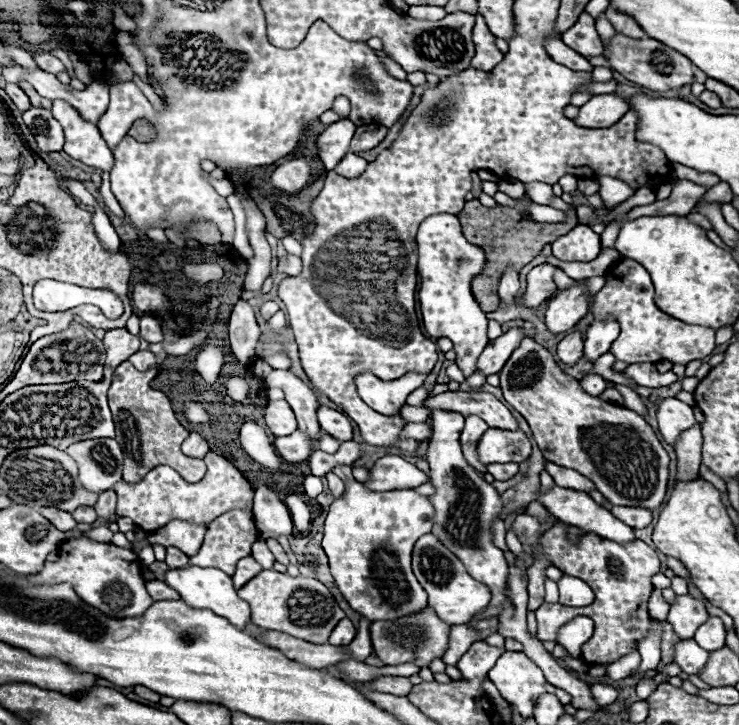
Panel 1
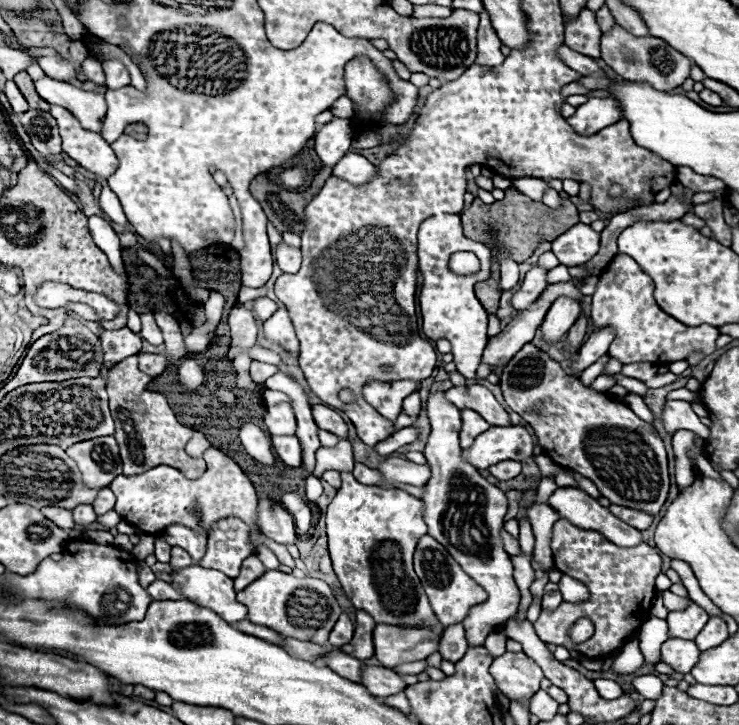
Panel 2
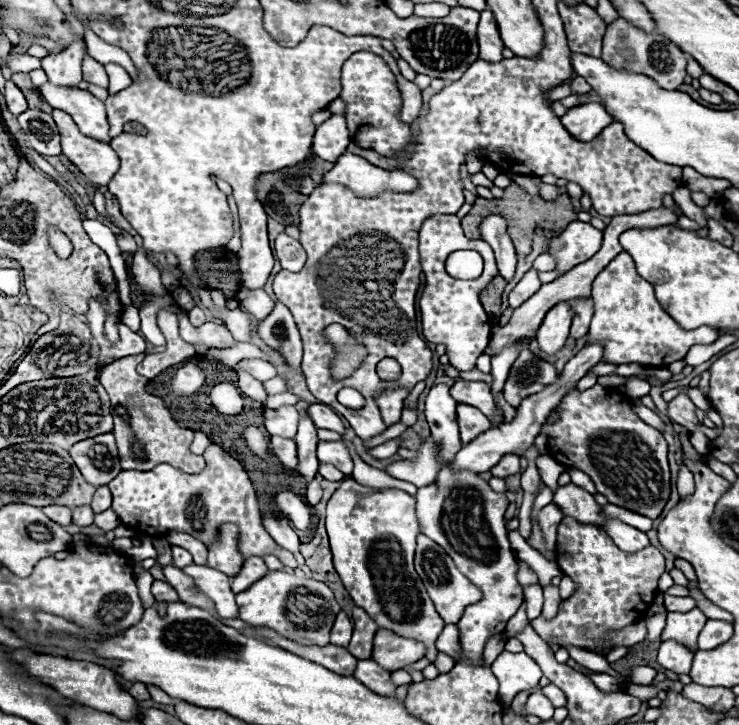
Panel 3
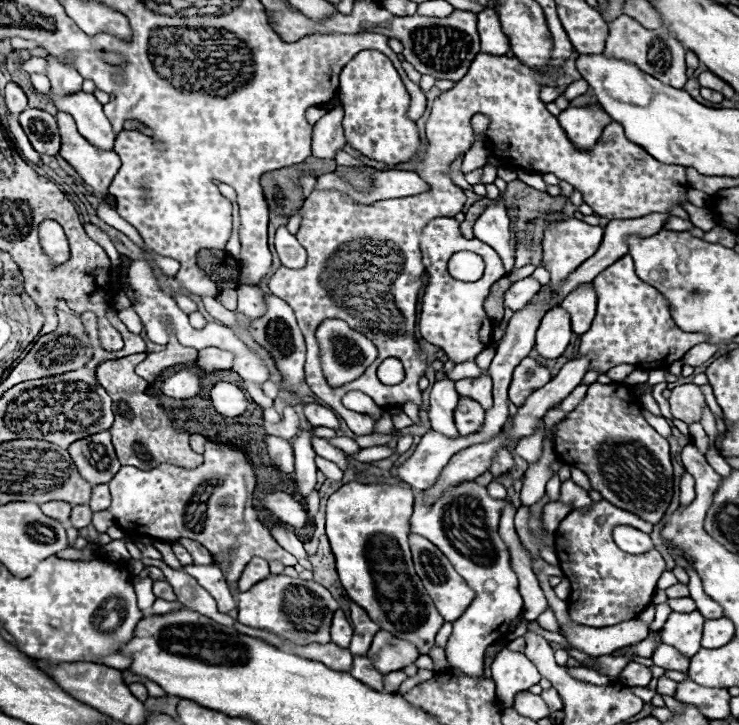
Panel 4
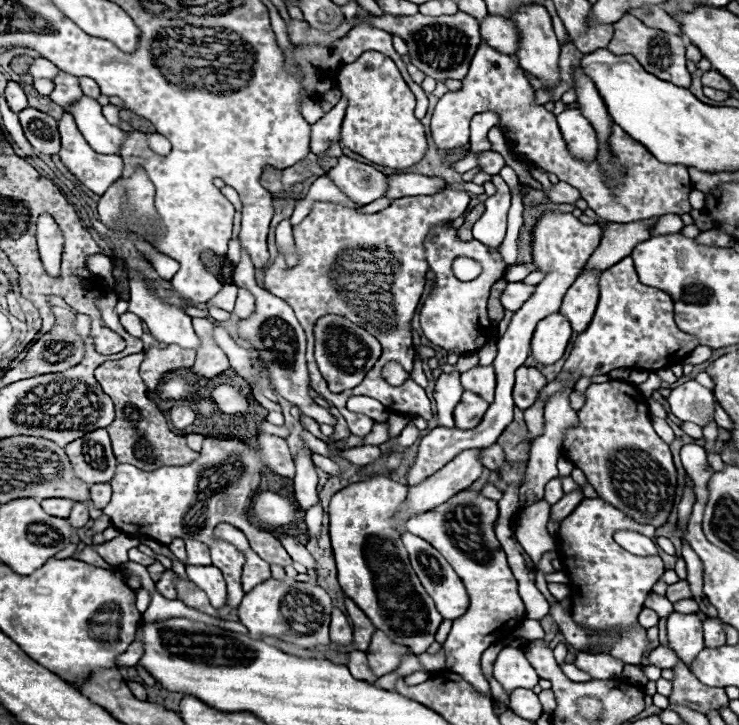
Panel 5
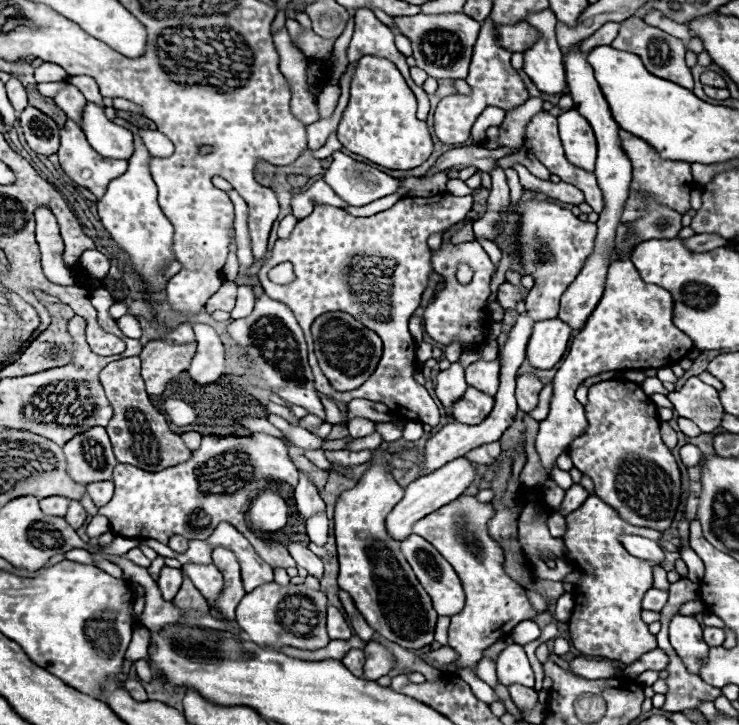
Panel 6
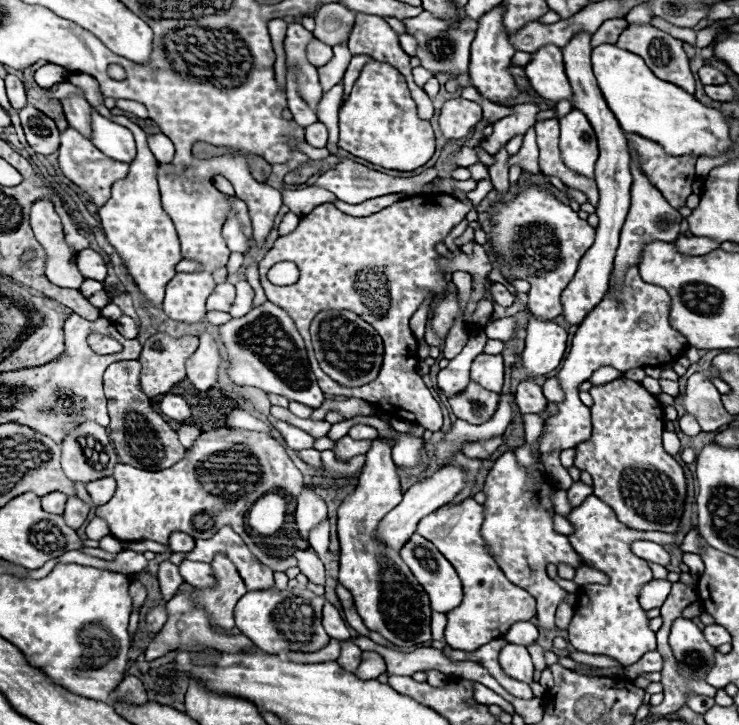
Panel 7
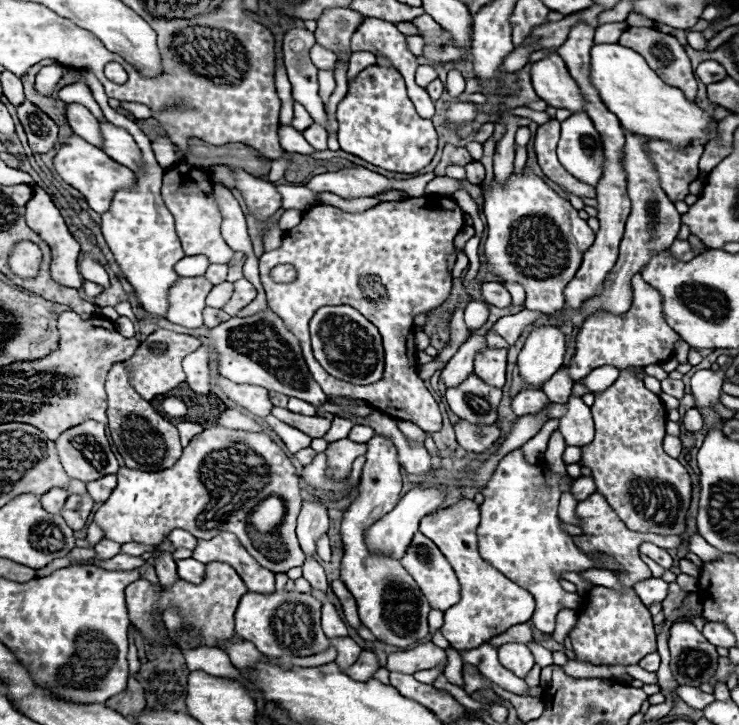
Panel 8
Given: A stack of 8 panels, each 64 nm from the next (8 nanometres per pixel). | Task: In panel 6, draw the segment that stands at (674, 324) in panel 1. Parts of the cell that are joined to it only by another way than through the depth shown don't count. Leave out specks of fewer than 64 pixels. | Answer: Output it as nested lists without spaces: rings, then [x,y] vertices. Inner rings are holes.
[[[630,260],[612,262],[600,304],[594,308],[584,328],[572,340],[568,356],[554,376],[550,414],[540,422],[540,432],[536,436],[536,450],[546,472],[550,472],[554,460],[570,448],[570,442],[580,438],[580,434],[584,434],[588,428],[584,406],[575,397],[576,388],[586,378],[606,370],[672,366],[680,362],[692,348],[692,340],[672,324],[670,292],[660,286],[642,282]]]

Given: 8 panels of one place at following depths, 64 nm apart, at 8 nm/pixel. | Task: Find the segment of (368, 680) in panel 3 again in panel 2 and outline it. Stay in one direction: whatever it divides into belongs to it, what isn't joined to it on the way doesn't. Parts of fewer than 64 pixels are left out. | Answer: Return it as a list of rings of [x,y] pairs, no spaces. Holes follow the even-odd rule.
[[[368,664],[362,666],[362,684],[368,688],[370,694],[380,696],[380,698],[398,694],[406,688],[406,684],[390,668],[368,666]]]

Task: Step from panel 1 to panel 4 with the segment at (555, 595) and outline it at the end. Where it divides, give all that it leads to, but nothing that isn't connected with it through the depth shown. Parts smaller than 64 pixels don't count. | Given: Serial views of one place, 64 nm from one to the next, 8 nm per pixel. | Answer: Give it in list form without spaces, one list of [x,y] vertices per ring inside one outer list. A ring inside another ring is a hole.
[[[548,607],[547,610],[538,617],[537,622],[544,630],[553,633],[559,631],[558,623],[556,622],[556,618],[550,607]]]

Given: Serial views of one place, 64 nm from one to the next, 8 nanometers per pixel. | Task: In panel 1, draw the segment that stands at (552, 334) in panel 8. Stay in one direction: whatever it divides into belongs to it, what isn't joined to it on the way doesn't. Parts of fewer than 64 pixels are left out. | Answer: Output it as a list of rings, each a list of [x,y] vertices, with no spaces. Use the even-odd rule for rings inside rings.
[[[570,286],[552,298],[544,316],[548,332],[560,334],[574,328],[588,312],[588,298],[590,294],[580,286]]]

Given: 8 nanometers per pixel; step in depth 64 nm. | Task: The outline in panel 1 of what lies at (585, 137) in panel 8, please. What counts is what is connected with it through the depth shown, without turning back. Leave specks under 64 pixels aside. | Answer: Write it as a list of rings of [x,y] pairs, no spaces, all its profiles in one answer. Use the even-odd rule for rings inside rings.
[[[616,94],[592,96],[584,106],[580,106],[574,122],[582,128],[608,128],[616,124],[628,112],[628,102]]]

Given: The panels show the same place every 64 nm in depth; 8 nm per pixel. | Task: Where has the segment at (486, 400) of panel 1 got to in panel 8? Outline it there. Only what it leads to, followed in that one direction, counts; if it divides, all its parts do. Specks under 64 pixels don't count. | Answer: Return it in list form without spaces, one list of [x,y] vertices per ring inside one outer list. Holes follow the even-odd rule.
[[[484,348],[474,356],[474,374],[488,382],[490,386],[502,388],[506,372],[506,350],[504,348]]]

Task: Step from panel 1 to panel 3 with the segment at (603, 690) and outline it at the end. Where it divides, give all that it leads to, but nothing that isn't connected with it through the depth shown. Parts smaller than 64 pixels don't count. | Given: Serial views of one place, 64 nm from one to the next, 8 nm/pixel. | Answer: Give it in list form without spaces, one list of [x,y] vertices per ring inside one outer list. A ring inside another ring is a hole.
[[[590,674],[588,676],[600,690],[604,690],[604,692],[614,692],[614,690],[620,690],[622,686],[618,684],[618,680],[614,678],[614,676],[608,676],[608,674]]]

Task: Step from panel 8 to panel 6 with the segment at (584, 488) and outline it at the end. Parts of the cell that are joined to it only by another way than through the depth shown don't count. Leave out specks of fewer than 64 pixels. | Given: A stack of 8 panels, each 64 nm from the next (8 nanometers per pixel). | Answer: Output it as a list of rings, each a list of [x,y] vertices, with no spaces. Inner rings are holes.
[[[574,484],[570,490],[566,490],[566,498],[564,498],[564,504],[562,504],[562,508],[558,510],[560,514],[570,514],[570,512],[574,512],[586,498],[588,498],[590,494],[580,486],[580,484]]]

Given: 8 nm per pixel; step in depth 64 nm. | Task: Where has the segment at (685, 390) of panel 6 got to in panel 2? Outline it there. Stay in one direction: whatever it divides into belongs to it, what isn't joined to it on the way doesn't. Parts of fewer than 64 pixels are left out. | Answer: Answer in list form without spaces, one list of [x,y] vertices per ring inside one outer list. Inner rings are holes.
[[[670,400],[664,404],[664,428],[668,434],[674,434],[678,428],[686,429],[695,432],[700,437],[710,435],[710,430],[707,426],[700,422],[700,418],[694,414],[692,404],[686,400]]]

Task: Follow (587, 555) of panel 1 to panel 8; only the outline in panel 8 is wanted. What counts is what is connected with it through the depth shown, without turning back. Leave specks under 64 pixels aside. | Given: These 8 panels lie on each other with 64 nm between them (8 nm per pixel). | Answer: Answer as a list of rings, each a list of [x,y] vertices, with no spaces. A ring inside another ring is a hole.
[[[594,492],[590,494],[586,500],[578,502],[578,508],[576,508],[576,514],[582,518],[582,522],[578,524],[582,528],[582,536],[574,536],[574,542],[588,554],[598,554],[598,552],[604,552],[608,556],[612,556],[622,570],[616,572],[616,576],[622,580],[624,586],[632,588],[634,582],[638,580],[646,580],[650,578],[650,568],[642,562],[640,558],[640,550],[638,546],[642,542],[654,542],[662,548],[678,548],[684,544],[682,538],[678,536],[658,536],[658,534],[640,534],[640,532],[632,532],[626,528],[626,524],[618,518],[618,514],[610,508],[610,504],[606,502],[606,498],[602,498],[602,494]],[[596,586],[584,596],[578,612],[578,624],[570,632],[578,662],[588,662],[594,666],[630,666],[638,664],[642,656],[656,650],[652,614],[634,590],[620,594],[610,588]]]

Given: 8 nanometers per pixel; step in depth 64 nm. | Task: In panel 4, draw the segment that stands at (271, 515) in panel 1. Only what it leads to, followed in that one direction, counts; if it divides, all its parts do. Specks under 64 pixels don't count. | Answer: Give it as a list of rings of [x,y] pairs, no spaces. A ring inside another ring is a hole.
[[[276,524],[276,526],[272,526],[270,528],[270,532],[272,532],[272,536],[276,538],[276,542],[286,550],[286,552],[290,552],[292,556],[296,556],[298,560],[306,560],[308,558],[308,554],[304,552],[304,544],[296,538],[296,534],[294,532],[288,532],[286,528],[282,528],[280,524]]]

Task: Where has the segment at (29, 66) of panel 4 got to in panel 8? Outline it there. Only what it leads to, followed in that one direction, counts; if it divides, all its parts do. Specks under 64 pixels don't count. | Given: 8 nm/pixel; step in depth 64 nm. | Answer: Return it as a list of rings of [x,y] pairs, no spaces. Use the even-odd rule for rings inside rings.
[[[46,66],[42,68],[38,74],[36,74],[36,92],[38,94],[44,94],[44,96],[50,96],[54,92],[54,88],[58,86],[62,78],[62,68],[60,66]]]

